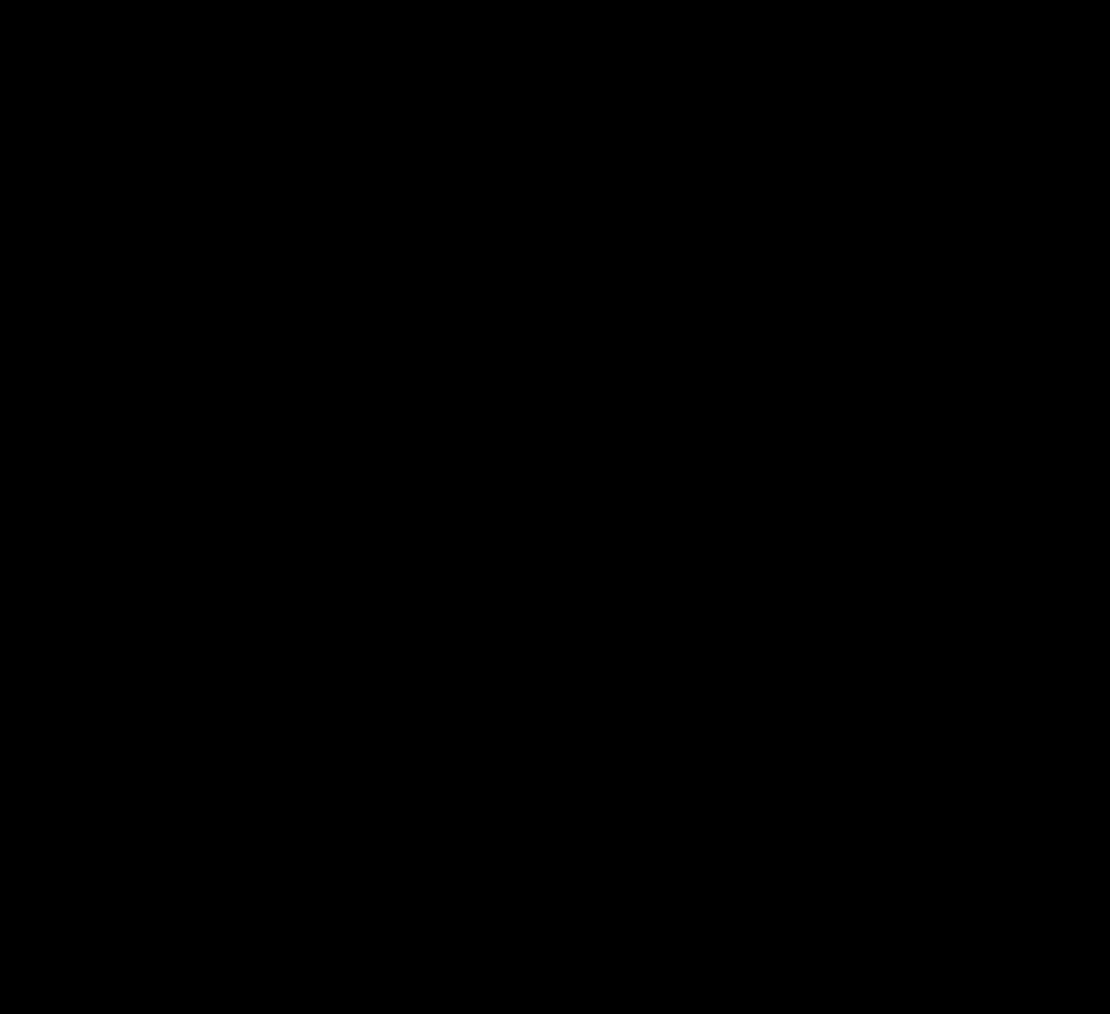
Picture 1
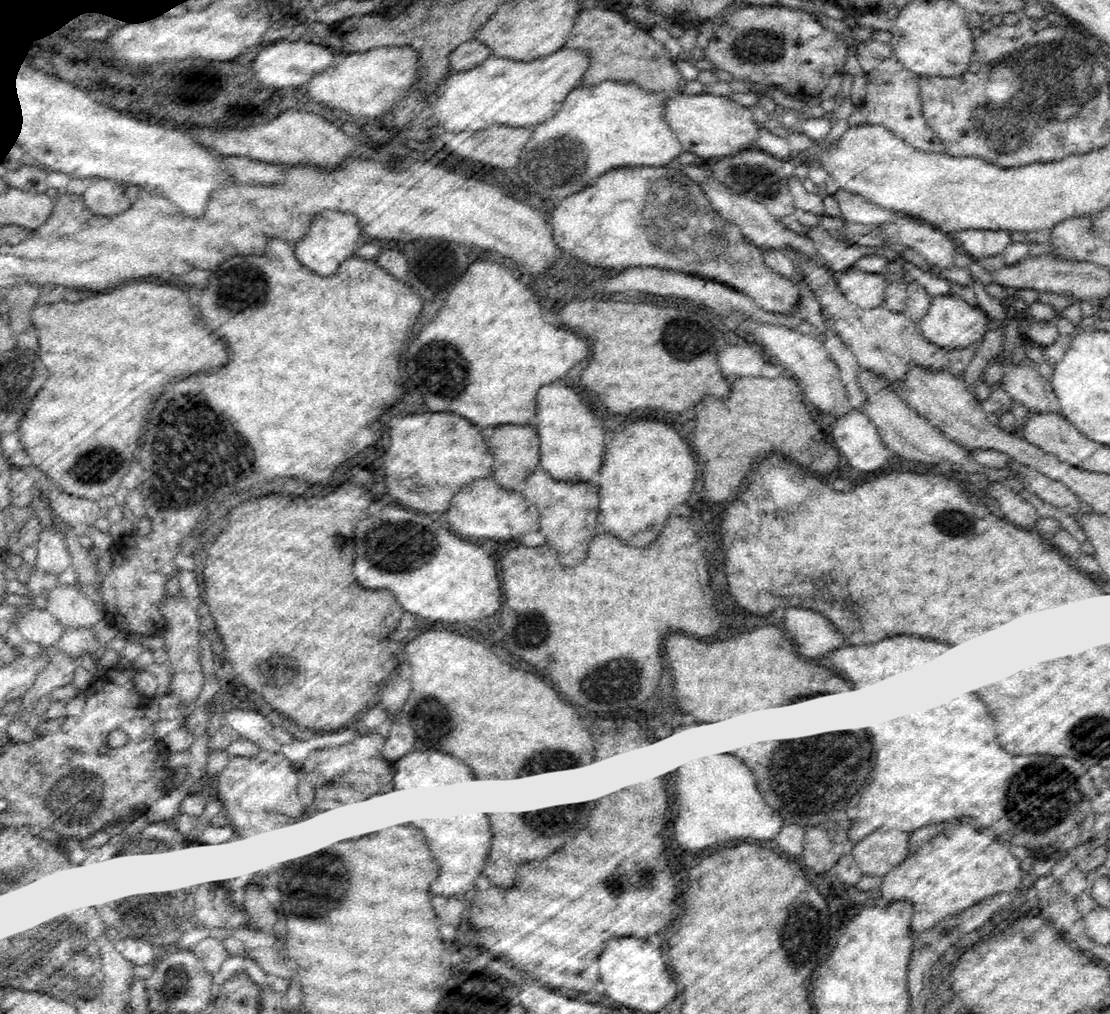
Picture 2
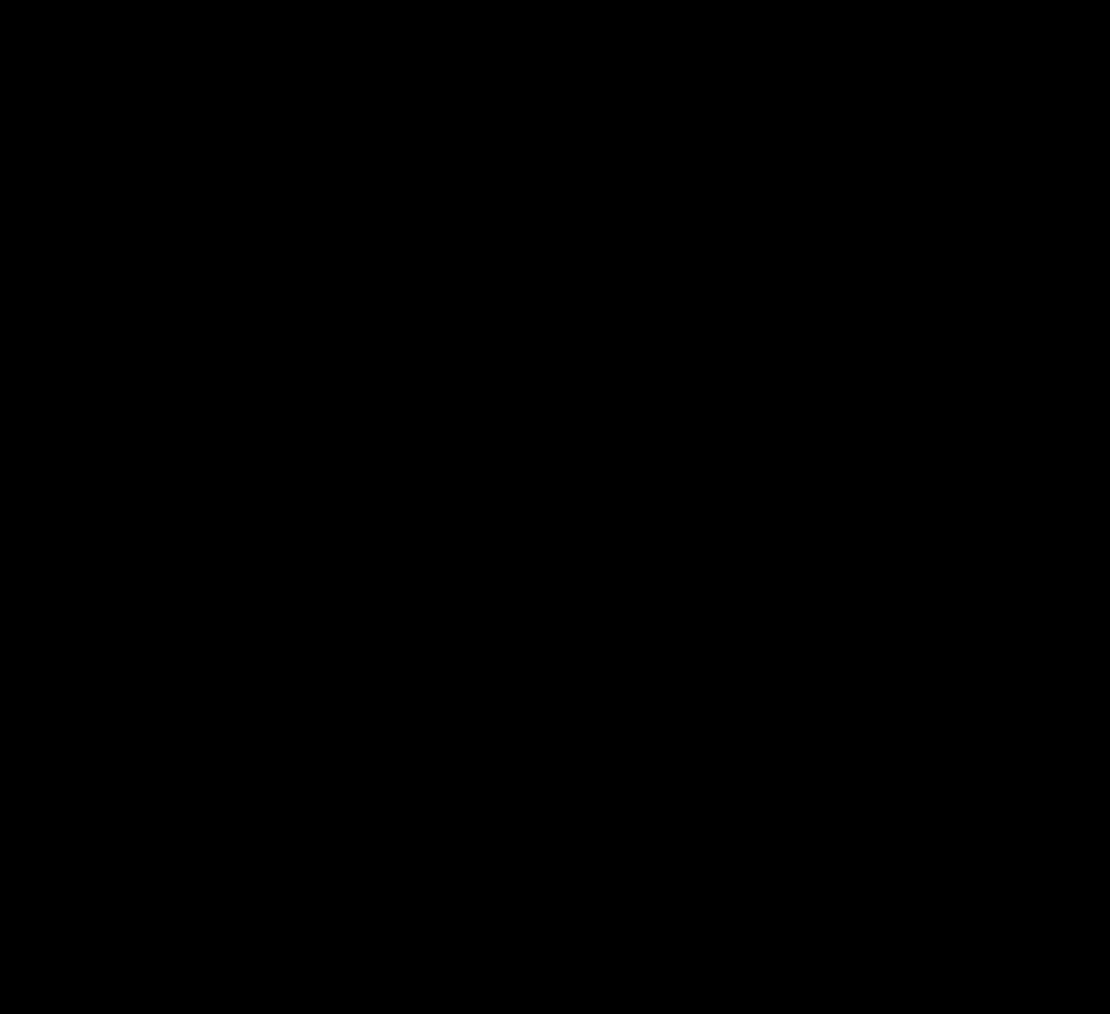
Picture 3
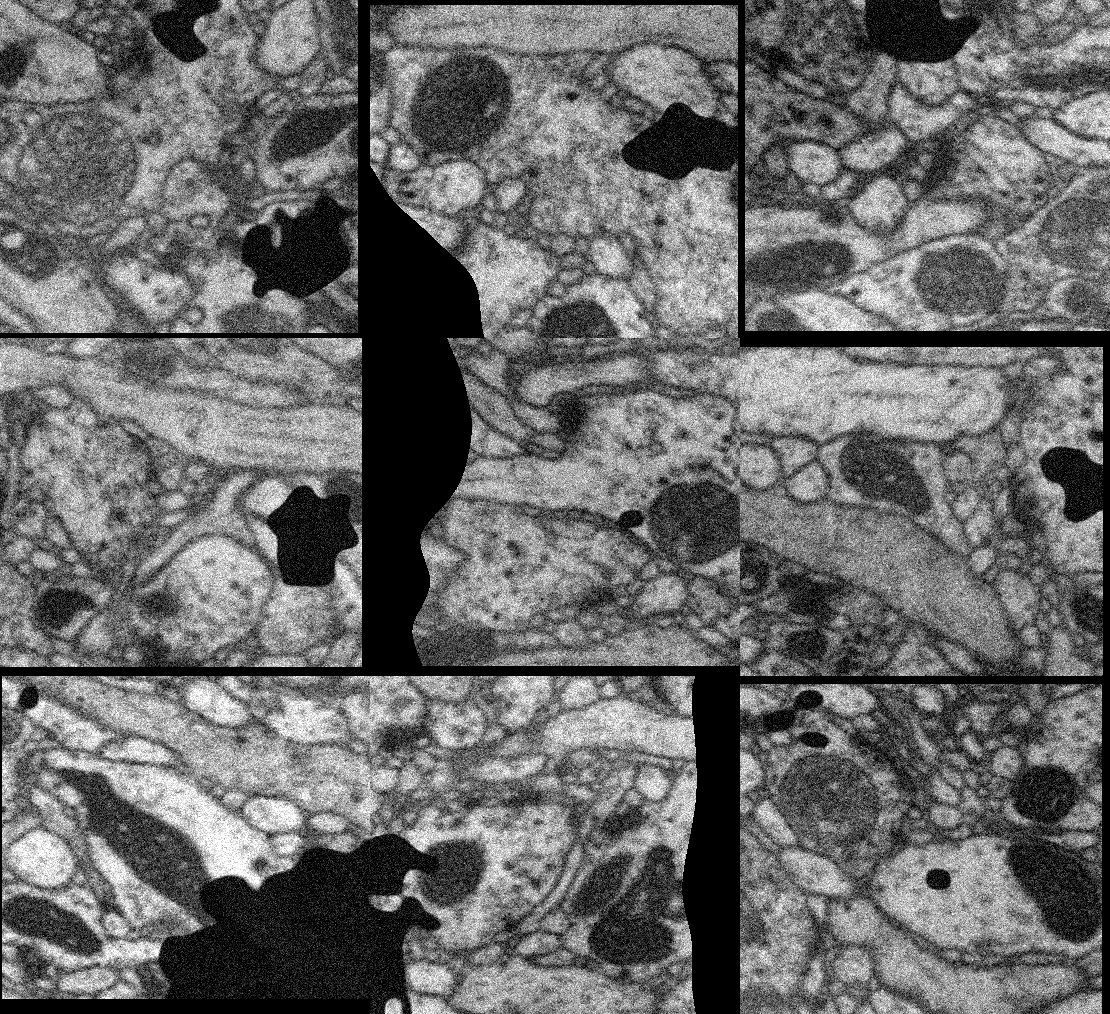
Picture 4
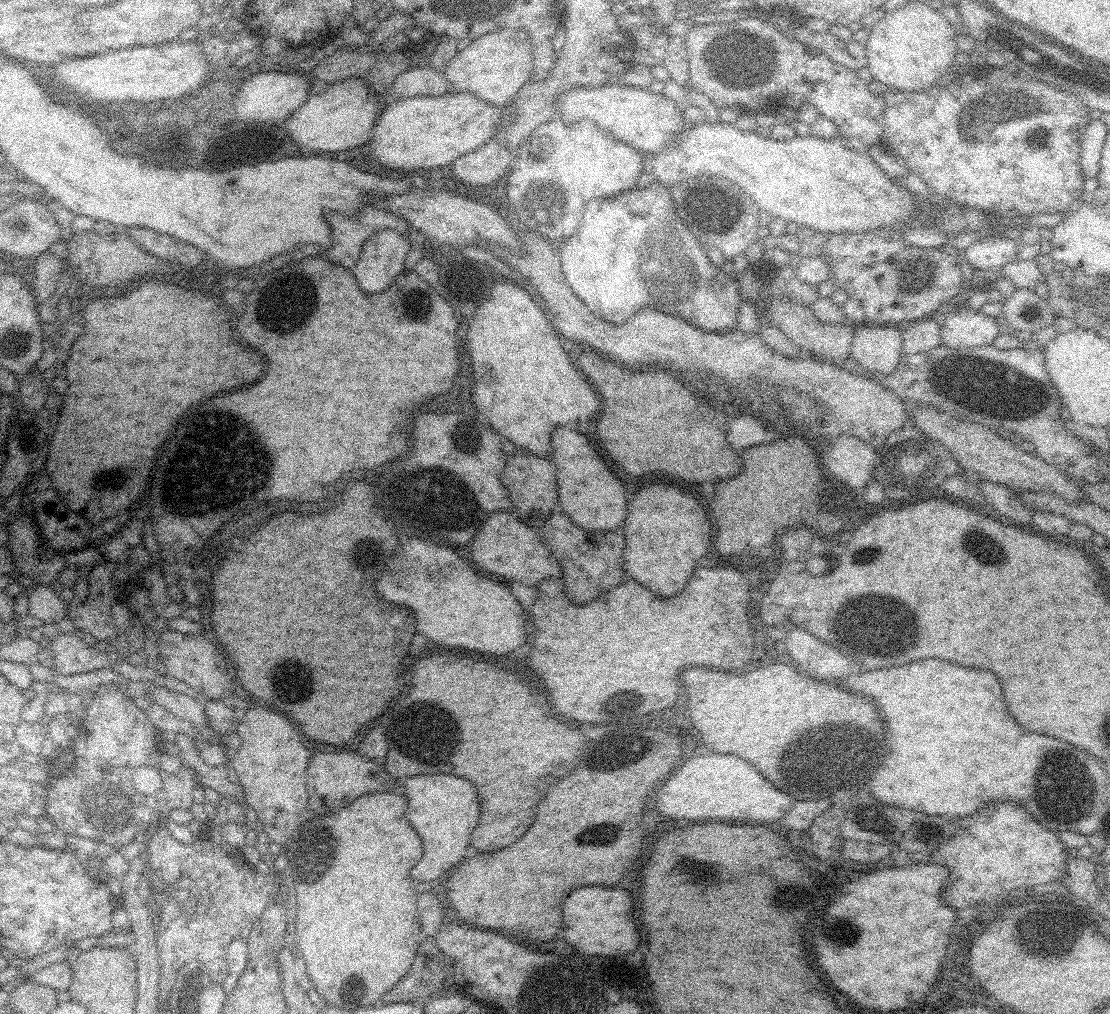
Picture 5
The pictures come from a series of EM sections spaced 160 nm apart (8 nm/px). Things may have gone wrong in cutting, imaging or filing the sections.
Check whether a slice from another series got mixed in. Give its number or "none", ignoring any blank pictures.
4

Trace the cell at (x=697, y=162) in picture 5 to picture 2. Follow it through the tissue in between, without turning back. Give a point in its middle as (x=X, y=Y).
(x=868, y=160)

